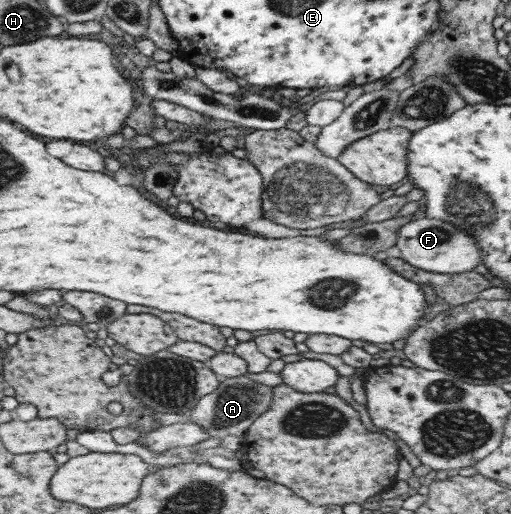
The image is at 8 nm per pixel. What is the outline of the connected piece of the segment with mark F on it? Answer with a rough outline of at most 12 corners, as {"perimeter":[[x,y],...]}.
{"perimeter":[[427,216],[405,224],[395,248],[430,273],[483,264],[469,231]]}

